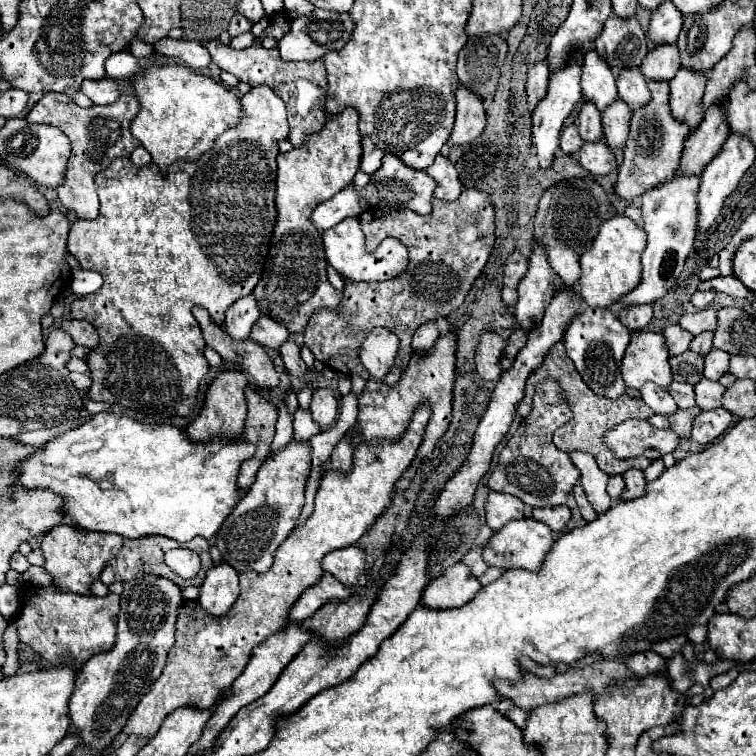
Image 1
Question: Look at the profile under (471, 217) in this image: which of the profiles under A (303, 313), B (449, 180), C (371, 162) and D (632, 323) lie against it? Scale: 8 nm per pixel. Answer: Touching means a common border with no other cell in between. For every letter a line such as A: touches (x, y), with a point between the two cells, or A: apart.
A: touches (323, 309)
B: touches (448, 200)
C: apart
D: apart

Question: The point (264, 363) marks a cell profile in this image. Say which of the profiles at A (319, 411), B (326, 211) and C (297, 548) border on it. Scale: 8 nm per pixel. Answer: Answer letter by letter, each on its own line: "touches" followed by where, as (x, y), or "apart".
A: apart
B: apart
C: apart

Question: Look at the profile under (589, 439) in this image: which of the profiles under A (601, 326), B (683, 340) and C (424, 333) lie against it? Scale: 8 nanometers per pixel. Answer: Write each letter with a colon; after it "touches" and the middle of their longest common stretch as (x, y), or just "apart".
A: touches (583, 379)
B: apart
C: apart

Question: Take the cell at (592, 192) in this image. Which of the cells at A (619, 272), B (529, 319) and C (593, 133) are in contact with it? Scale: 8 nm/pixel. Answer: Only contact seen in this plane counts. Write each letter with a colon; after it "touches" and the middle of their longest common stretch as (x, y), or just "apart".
A: touches (589, 247)
B: touches (546, 258)
C: apart

